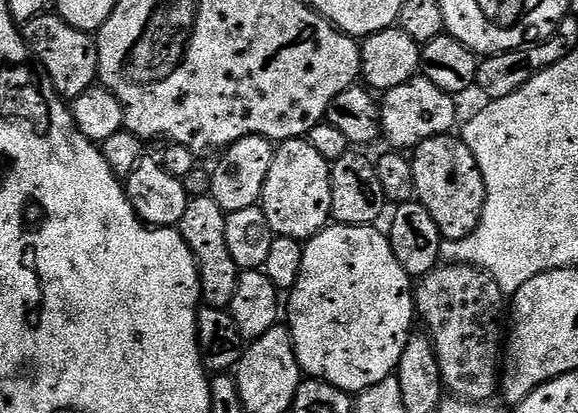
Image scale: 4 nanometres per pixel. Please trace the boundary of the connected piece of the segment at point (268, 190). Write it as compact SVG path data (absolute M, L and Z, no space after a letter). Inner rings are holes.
M305 138L283 139L275 146L272 169L268 169L268 181L264 181L260 200L275 236L305 241L327 227L332 219L331 166Z

